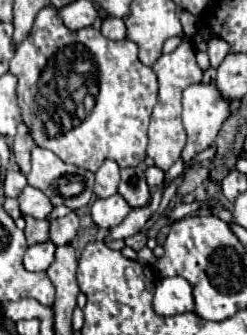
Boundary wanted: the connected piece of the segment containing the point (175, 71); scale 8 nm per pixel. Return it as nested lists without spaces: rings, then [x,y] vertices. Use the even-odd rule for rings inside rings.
[[[188,39],[182,41],[182,45],[172,51],[170,55],[162,55],[154,67],[152,67],[158,75],[158,85],[160,85],[160,97],[158,97],[158,103],[152,111],[152,117],[150,117],[150,127],[148,127],[148,155],[154,159],[154,165],[162,171],[168,171],[172,167],[172,163],[178,161],[180,157],[180,151],[186,143],[186,131],[182,127],[182,119],[180,119],[180,111],[182,111],[182,91],[192,85],[192,83],[200,83],[202,81],[202,71],[200,67],[196,65],[196,59],[194,59],[194,49],[190,45]]]

